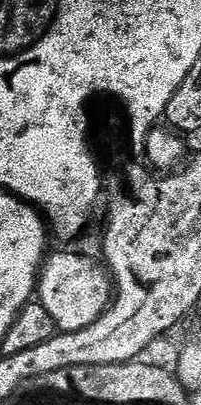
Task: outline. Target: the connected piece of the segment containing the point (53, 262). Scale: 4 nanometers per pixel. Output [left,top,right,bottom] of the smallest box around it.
[38,250,114,334]

